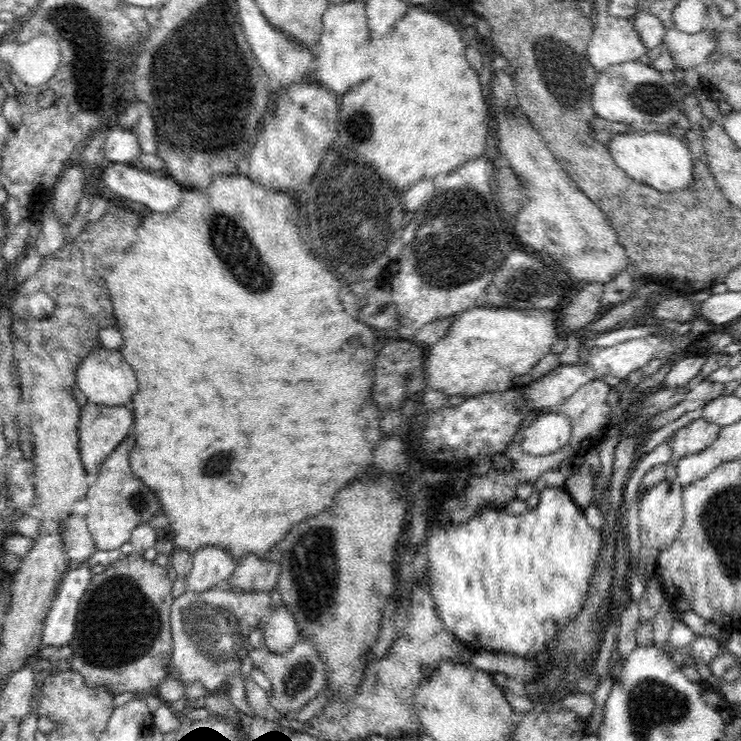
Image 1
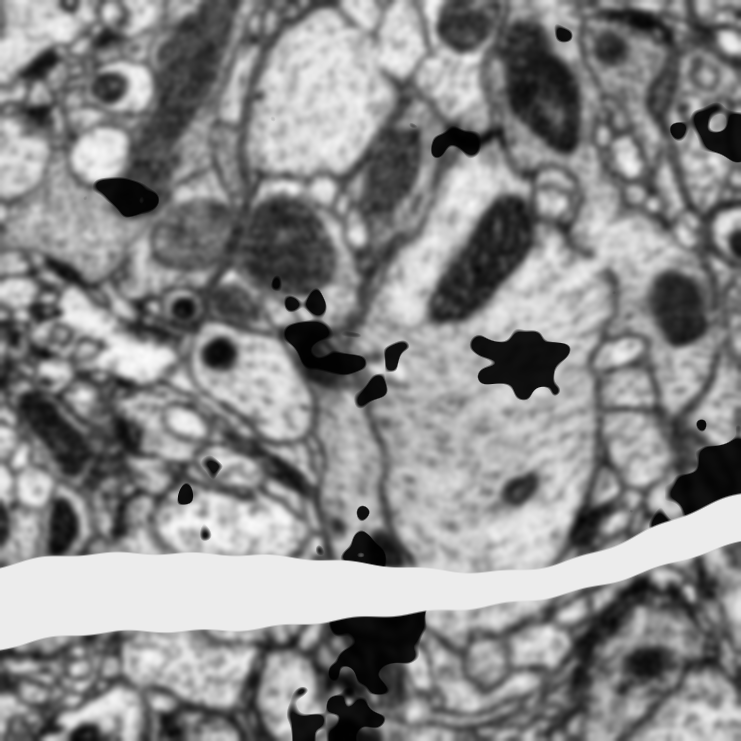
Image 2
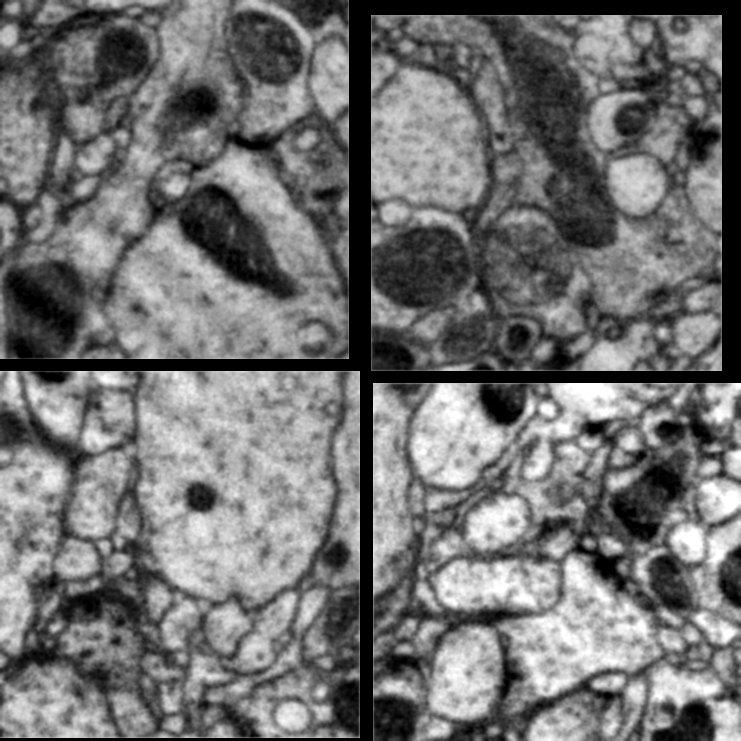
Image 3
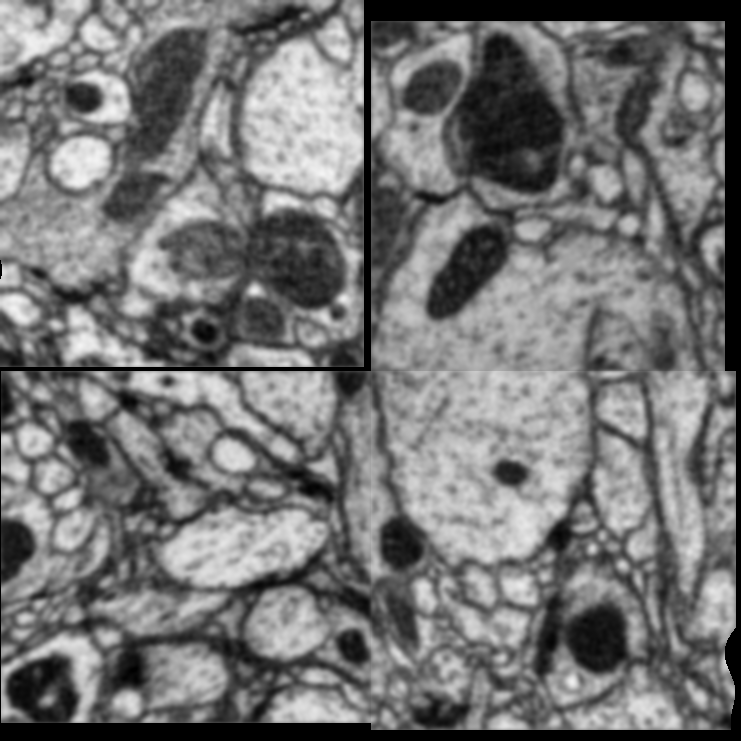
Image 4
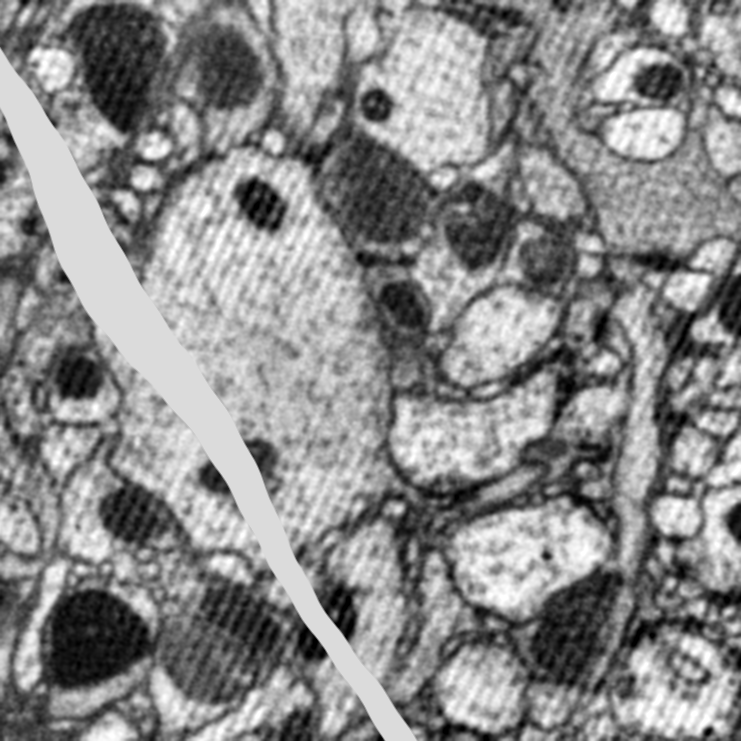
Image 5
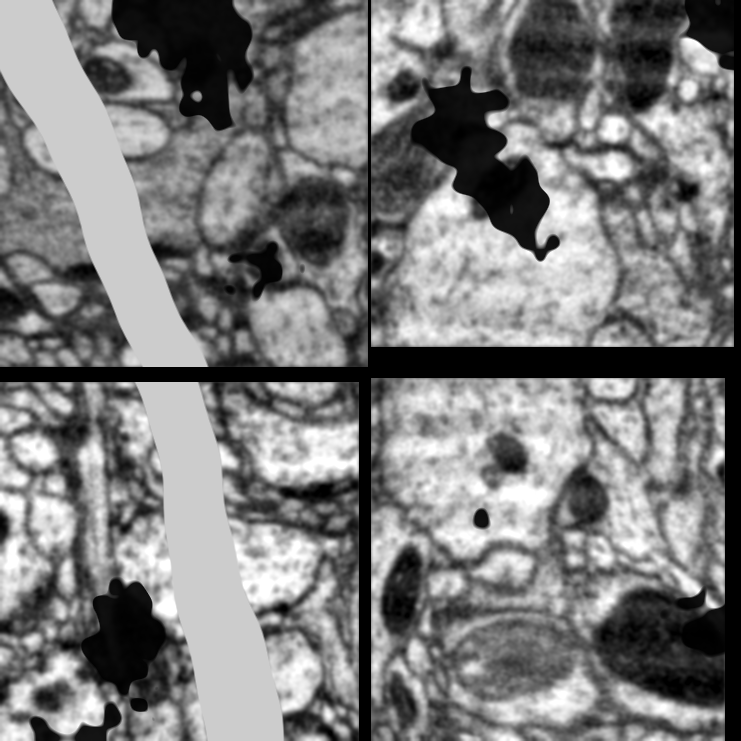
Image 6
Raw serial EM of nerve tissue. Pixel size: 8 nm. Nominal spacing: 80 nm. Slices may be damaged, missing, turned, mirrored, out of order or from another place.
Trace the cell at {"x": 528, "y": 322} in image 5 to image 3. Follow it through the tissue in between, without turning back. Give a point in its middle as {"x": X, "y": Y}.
{"x": 473, "y": 411}

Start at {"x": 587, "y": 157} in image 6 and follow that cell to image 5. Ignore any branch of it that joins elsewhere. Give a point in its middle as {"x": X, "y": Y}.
{"x": 142, "y": 177}

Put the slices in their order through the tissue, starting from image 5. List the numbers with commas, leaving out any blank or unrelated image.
5, 6, 1, 4, 2, 3

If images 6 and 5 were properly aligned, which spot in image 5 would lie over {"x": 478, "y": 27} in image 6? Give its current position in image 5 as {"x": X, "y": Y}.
{"x": 305, "y": 53}

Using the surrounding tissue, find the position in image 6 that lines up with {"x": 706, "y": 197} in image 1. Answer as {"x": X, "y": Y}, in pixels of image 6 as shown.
{"x": 30, "y": 188}

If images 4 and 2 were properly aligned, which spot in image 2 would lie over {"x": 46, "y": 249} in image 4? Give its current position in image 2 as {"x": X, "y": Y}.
{"x": 65, "y": 237}

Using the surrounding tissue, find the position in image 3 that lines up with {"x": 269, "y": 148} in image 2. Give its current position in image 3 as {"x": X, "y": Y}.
{"x": 458, "y": 181}

